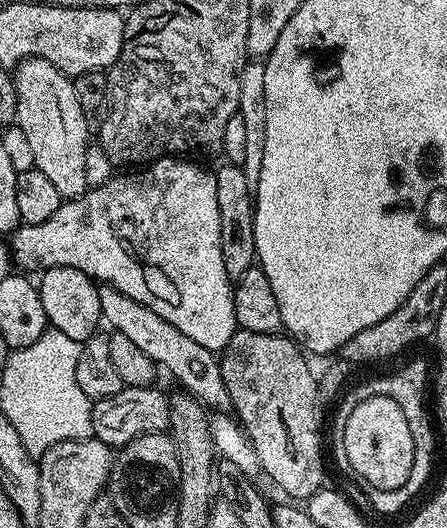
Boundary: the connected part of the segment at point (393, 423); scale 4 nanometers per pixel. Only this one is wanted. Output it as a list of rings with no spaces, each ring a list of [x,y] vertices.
[[[374,396],[354,404],[352,416],[345,420],[344,432],[340,436],[340,449],[346,454],[345,465],[351,466],[366,486],[399,489],[408,480],[413,466],[412,433],[399,404],[388,396]]]

